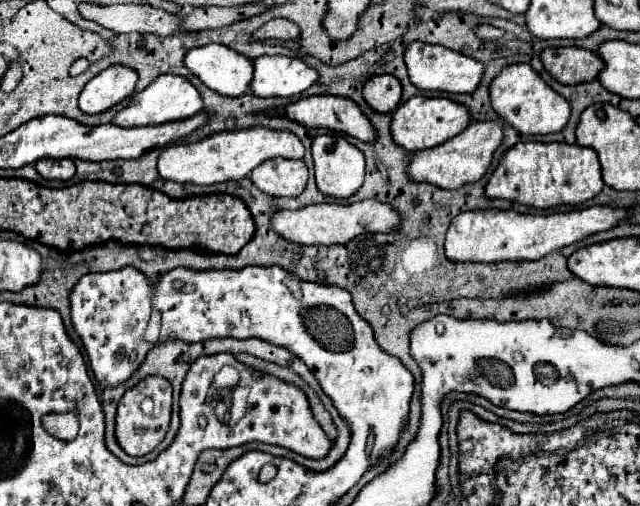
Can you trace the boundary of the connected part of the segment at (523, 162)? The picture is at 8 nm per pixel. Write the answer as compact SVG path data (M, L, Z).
M521 142L501 158L485 188L485 194L489 198L517 200L525 206L547 210L561 204L583 204L595 198L603 186L601 164L593 148L565 142Z

